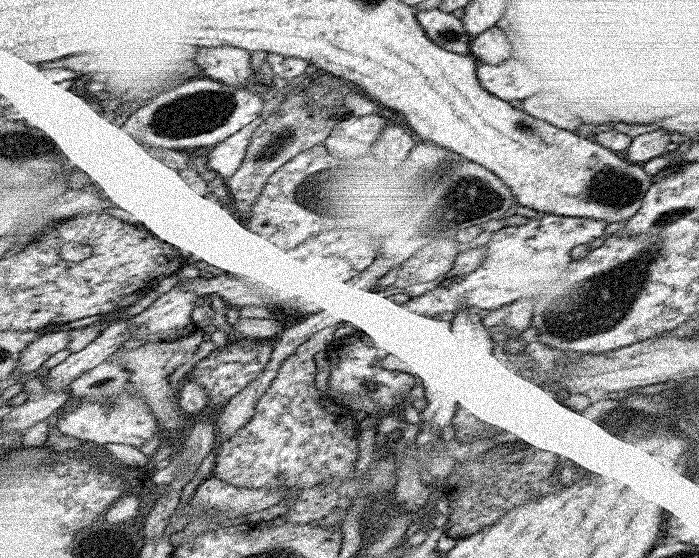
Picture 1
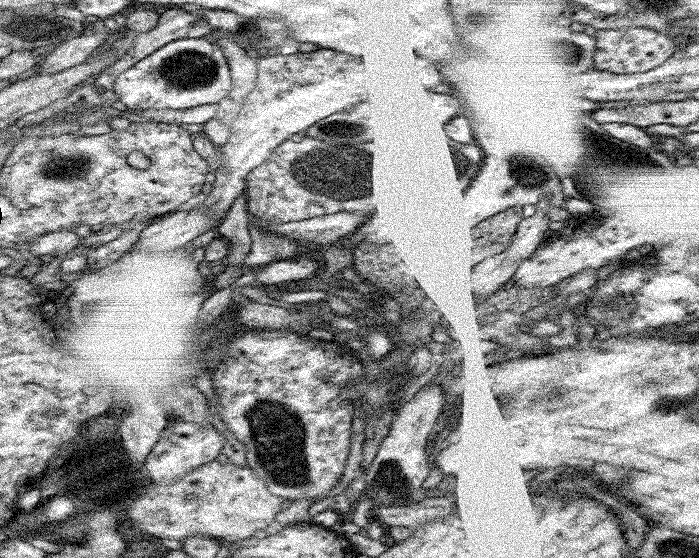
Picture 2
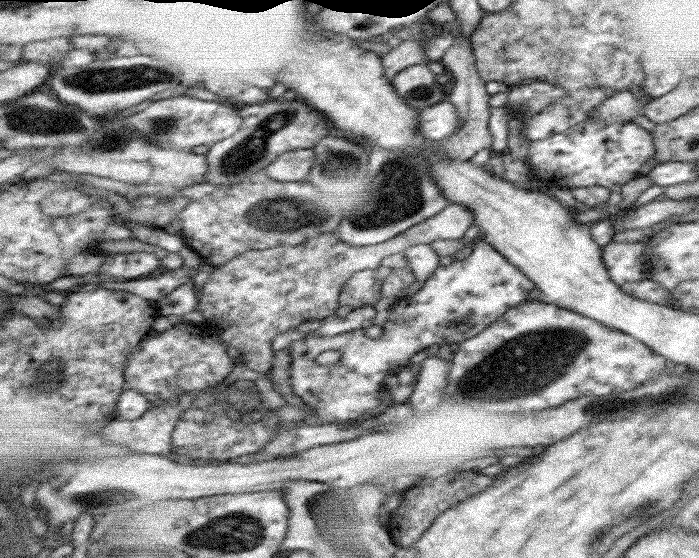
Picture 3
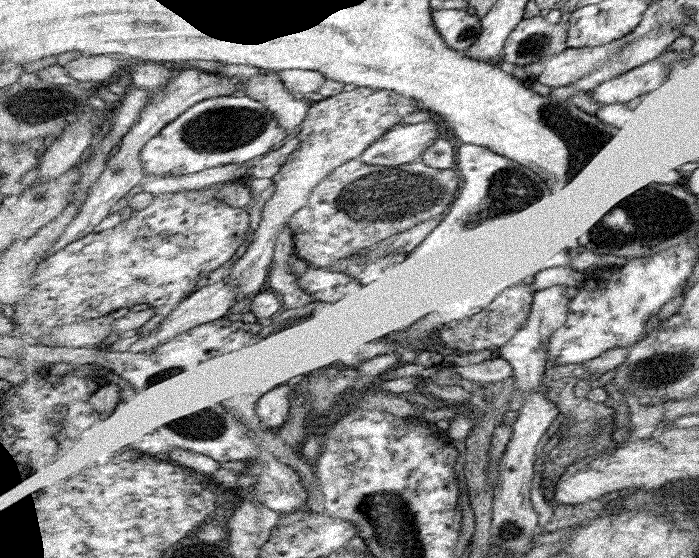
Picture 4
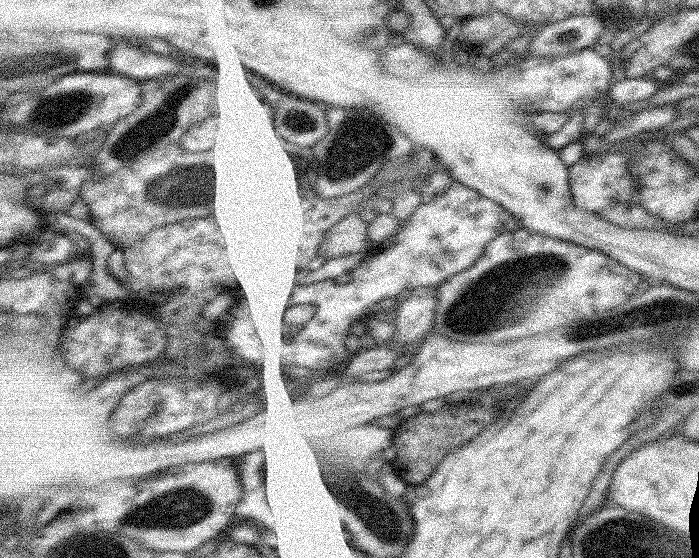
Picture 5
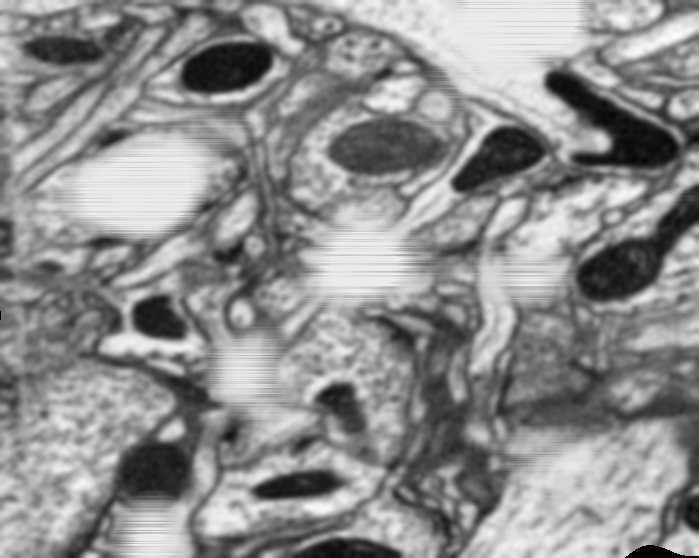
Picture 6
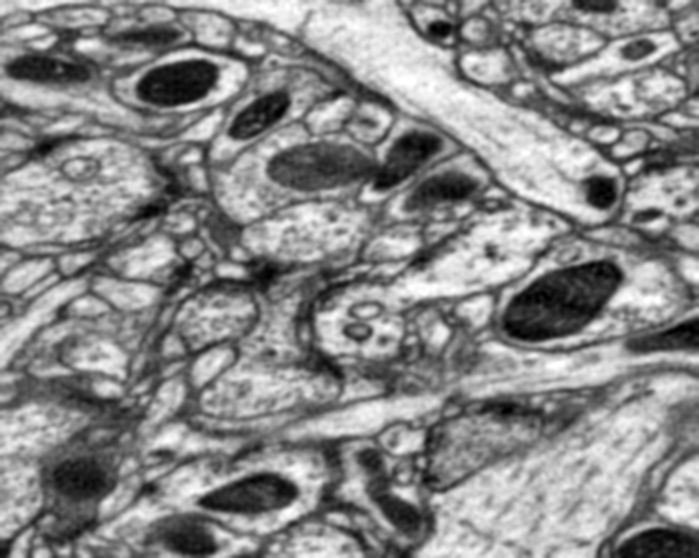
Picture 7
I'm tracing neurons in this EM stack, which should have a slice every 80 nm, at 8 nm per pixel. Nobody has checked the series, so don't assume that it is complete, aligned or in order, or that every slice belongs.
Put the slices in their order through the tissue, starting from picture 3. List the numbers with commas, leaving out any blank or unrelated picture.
3, 5, 7, 1, 6, 4, 2

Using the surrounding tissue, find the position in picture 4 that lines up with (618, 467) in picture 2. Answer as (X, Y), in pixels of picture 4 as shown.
(670, 490)

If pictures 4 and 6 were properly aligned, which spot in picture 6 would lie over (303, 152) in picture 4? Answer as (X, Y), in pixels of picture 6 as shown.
(304, 94)

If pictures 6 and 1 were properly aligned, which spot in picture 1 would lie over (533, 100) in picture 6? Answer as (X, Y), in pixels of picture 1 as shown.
(495, 143)

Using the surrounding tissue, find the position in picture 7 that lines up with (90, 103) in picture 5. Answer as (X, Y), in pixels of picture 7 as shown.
(208, 79)

